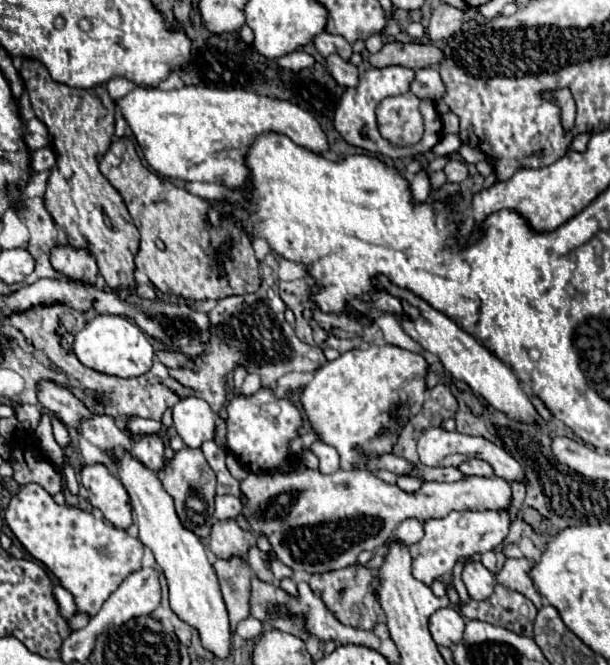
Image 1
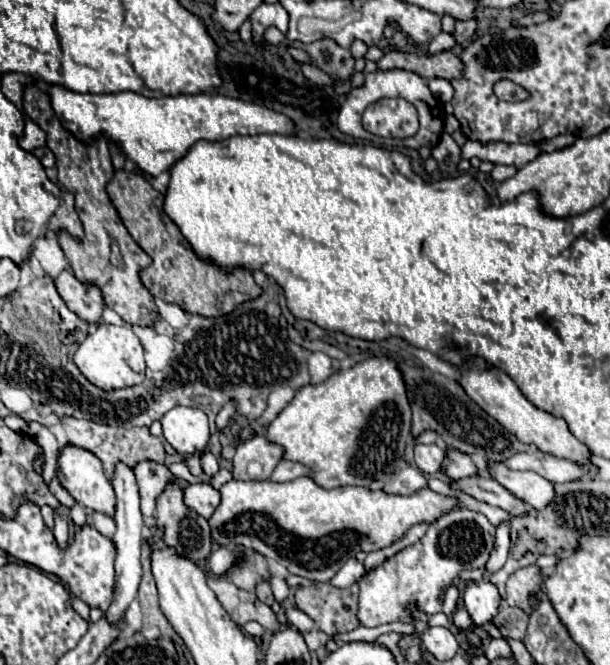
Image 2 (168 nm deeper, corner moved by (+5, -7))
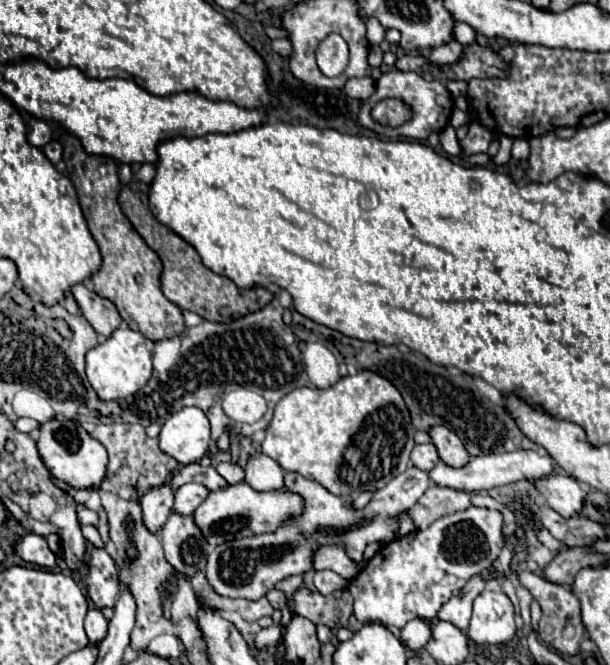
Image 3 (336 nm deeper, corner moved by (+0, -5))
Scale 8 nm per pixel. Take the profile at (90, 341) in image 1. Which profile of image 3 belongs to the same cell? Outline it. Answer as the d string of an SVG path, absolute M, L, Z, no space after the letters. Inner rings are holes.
M127 326L117 328L113 336L107 338L105 344L99 344L93 350L89 350L87 352L87 378L93 390L97 392L99 400L119 400L119 398L137 394L147 384L153 372L151 352L153 352L153 342Z

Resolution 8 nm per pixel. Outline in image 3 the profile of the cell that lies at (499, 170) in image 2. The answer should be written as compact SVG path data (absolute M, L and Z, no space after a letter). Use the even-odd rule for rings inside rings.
M517 138L515 142L513 142L513 158L517 158L517 160L525 160L527 156L529 156L529 144L527 144L527 140L525 138Z

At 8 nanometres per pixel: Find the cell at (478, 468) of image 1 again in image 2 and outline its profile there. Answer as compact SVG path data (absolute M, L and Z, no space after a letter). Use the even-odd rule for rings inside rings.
M448 450L448 456L446 460L442 462L442 472L452 478L452 480L458 480L458 478L468 478L468 476L474 476L478 472L476 464L472 462L470 456L458 452L458 450Z

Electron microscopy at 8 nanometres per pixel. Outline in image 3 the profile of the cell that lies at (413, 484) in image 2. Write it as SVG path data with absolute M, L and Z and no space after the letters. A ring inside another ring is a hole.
M411 464L385 488L377 490L363 510L347 508L339 496L327 492L317 482L311 482L299 474L287 472L285 488L303 498L305 506L301 514L287 518L287 522L283 522L275 534L257 534L251 538L225 542L213 548L207 556L205 576L217 594L227 598L259 600L283 578L311 570L311 558L319 546L341 544L347 550L347 556L363 566L365 546L371 542L391 542L395 538L395 530L399 530L399 514L407 512L423 496L423 492L429 488L429 476Z

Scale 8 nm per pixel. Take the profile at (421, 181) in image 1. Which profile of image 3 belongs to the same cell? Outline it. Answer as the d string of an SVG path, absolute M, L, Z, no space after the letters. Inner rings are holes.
M451 124L441 130L439 140L441 140L443 150L445 150L449 156L457 156L457 154L461 152L461 150L459 150L459 140L457 140L457 136L455 136L455 128L453 128Z

